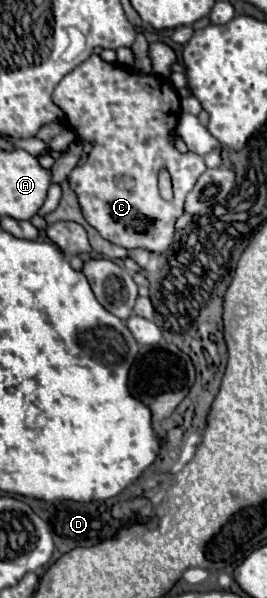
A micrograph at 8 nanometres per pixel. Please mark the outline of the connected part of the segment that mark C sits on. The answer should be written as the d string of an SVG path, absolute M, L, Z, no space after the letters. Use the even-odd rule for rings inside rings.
M93 54L57 84L53 102L63 110L65 122L77 134L77 140L83 144L91 142L91 152L87 154L85 164L81 168L73 168L69 174L71 190L79 200L85 220L113 244L127 250L141 248L157 256L163 254L175 238L175 222L183 214L185 196L193 190L201 172L205 172L205 162L199 154L181 154L171 140L181 114L181 98L177 90L169 84L169 80L157 74L141 74L121 64L103 62L97 54ZM163 168L167 168L173 178L175 198L171 202L161 200L157 188L159 170Z

